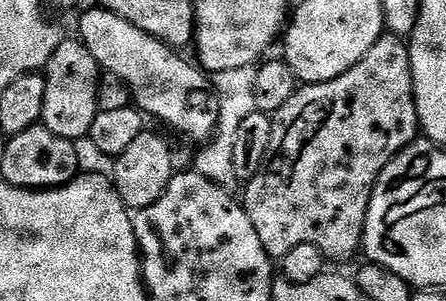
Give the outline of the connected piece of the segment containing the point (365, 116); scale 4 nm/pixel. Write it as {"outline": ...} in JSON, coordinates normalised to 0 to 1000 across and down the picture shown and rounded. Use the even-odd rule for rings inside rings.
{"outline":[[[861,110],[859,123],[845,133],[845,146],[836,146],[836,159],[818,173],[809,203],[791,213],[783,239],[756,252],[756,266],[673,282],[648,332],[648,346],[639,346],[612,382],[608,422],[612,452],[603,465],[603,505],[590,538],[590,565],[565,605],[552,608],[554,648],[543,648],[540,658],[547,691],[554,694],[558,731],[567,731],[567,757],[576,757],[576,784],[585,784],[585,811],[594,837],[605,844],[610,860],[623,864],[639,850],[639,837],[648,837],[648,824],[666,824],[666,811],[702,811],[733,864],[753,857],[756,867],[769,870],[776,857],[791,854],[796,841],[803,847],[814,814],[814,761],[827,704],[827,664],[854,571],[886,528],[886,515],[899,508],[919,472],[933,468],[942,442],[930,296],[922,262],[922,169],[915,143],[892,113]]]}

